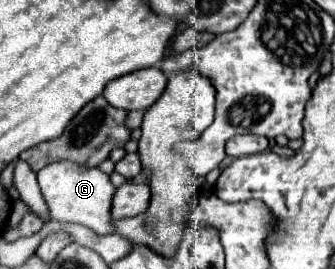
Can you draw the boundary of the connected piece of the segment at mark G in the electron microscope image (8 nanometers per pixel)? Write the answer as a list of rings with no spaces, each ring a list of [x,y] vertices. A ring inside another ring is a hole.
[[[59,161],[41,169],[37,173],[37,179],[39,179],[43,199],[49,207],[49,217],[53,221],[79,223],[93,229],[97,235],[107,235],[113,231],[109,209],[111,209],[111,197],[115,193],[115,187],[111,185],[109,175],[105,175],[99,169],[89,169],[89,167],[73,165],[69,161]]]

